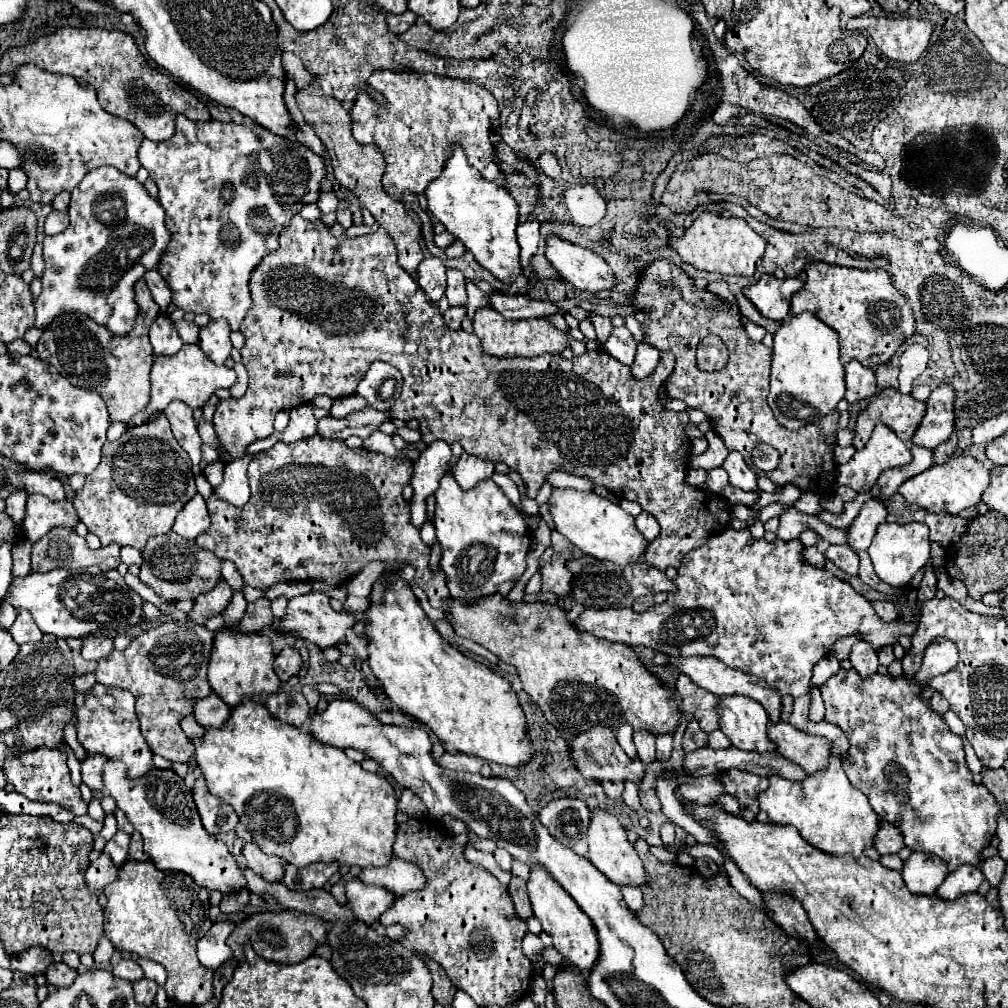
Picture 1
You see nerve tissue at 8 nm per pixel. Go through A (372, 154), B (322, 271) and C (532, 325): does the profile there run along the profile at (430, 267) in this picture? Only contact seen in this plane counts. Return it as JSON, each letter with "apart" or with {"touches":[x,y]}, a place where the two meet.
{"A":{"touches":[416,269]},"B":{"touches":[424,293]},"C":"apart"}

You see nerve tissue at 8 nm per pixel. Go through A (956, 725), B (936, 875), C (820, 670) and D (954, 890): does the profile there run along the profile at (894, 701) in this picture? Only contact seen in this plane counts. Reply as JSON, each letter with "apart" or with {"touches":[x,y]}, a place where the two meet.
{"A":{"touches":[950,728]},"B":{"touches":[935,856]},"C":{"touches":[829,677]},"D":{"touches":[964,864]}}

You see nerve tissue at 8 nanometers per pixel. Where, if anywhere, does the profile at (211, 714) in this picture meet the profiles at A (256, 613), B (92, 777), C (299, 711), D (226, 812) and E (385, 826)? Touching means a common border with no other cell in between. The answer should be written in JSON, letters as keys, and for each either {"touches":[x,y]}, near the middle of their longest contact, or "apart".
{"A":"apart","B":"apart","C":"apart","D":"apart","E":{"touches":[222,724]}}

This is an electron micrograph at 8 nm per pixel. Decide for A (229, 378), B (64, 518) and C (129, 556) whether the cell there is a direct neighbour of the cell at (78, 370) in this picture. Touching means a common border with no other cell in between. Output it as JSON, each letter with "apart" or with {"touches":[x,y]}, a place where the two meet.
{"A":{"touches":[150,391]},"B":"apart","C":"apart"}

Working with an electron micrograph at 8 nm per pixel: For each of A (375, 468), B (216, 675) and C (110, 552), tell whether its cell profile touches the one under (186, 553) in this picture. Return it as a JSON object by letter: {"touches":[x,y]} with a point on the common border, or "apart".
{"A":{"touches":[208,550]},"B":"apart","C":"apart"}

